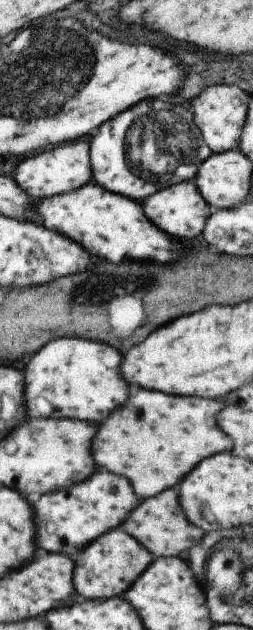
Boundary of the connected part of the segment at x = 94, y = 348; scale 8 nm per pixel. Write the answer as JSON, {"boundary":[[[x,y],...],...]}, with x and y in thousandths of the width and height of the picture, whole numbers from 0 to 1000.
{"boundary":[[[241,537],[170,549],[123,568],[123,578],[99,584],[99,632],[115,660],[130,663],[289,663],[336,670],[399,670],[415,667],[462,644],[494,641],[510,632],[510,610],[478,600],[470,581],[486,565],[470,556],[439,552],[415,543],[368,540],[304,540],[304,537]]]}

